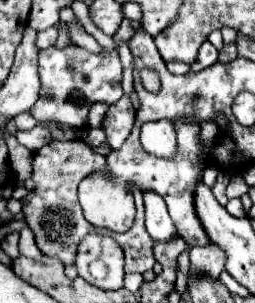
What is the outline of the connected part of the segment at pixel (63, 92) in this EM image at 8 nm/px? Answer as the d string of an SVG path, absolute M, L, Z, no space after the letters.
M50 46L42 50L40 64L40 98L30 108L30 114L38 122L56 122L70 128L84 130L88 128L88 110L92 104L114 104L122 98L122 64L116 52L102 52L100 56L84 48L56 48Z

